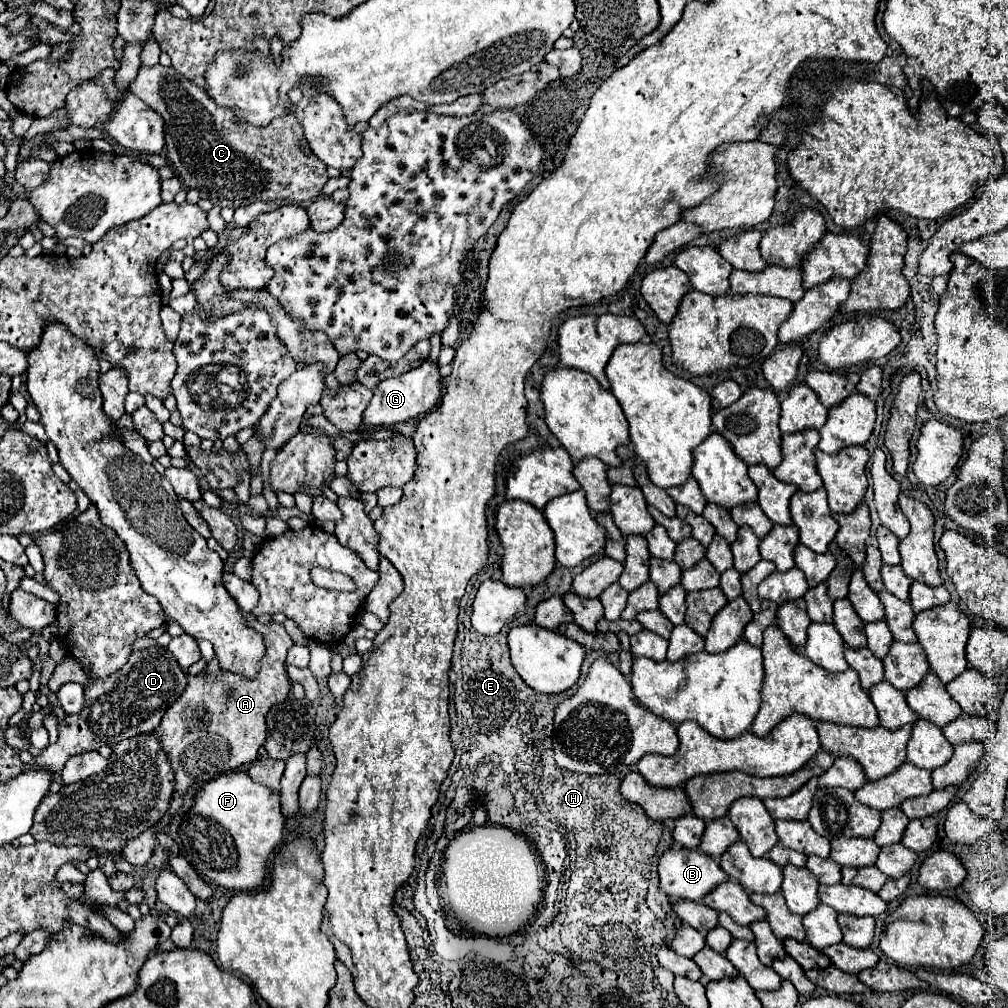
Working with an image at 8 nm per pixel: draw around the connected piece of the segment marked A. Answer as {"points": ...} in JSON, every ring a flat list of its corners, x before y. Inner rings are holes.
{"points":[[246,619,250,627,264,635,266,655,260,663,256,679,244,679,240,675,222,671,218,659,210,661,206,669,190,677,184,693,164,713,162,723,152,731,160,747,166,751,174,771,174,791,186,795,196,787,194,777,206,777,206,783,228,771,240,769,246,763,254,763,266,741,266,713,272,705,284,701,290,693,290,679,286,673,286,653,292,647,292,639,284,625,274,621,262,625]]}

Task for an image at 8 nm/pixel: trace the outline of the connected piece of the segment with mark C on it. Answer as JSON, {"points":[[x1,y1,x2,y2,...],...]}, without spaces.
{"points":[[162,65,140,67,136,81,128,87,128,91,130,91,132,95,140,97,150,109,154,109,154,111,164,119,166,159,168,159,170,167,174,169,174,175,176,175,178,179,182,179,182,183,184,183,188,189,198,189,200,199,208,199,208,201,212,201,212,203,218,205,218,207,232,207,232,209,246,207,246,205,256,203,256,201,268,201,268,199,272,199,272,201,290,201,290,203,310,203,310,201,318,199,318,195,320,195,320,191,322,191,322,187,324,187,328,175,324,173,324,163,318,161,316,155,304,155,304,153,300,151,298,139,302,137,302,127,300,127,300,123,298,123,298,119,296,119,294,113,286,113,286,115,274,119,274,121,272,121,270,125,266,125,266,127,250,127,250,123,238,123,238,119,234,119,234,113,232,113,232,111,226,111,224,107,218,107,218,103,214,103,214,101,210,99,210,95,208,95,204,89,196,87,194,83,190,83,190,79,182,77,182,75,180,75,178,71,174,71,172,67,162,67]]}

